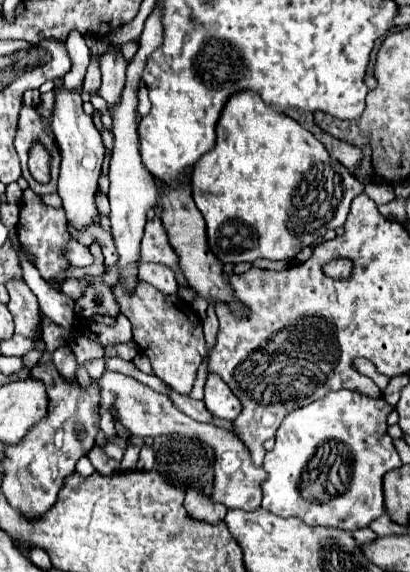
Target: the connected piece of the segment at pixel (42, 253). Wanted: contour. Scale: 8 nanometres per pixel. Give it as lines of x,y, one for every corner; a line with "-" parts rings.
25,189
23,199
21,199
17,235
19,235
19,241
25,245
25,249
29,249
37,257
35,267
39,269
43,279
53,279
53,277
61,279
63,277
65,269
69,267
69,263
65,263
63,251
65,251
65,243
71,239
67,233
67,217
65,217
63,207
49,207
31,189

